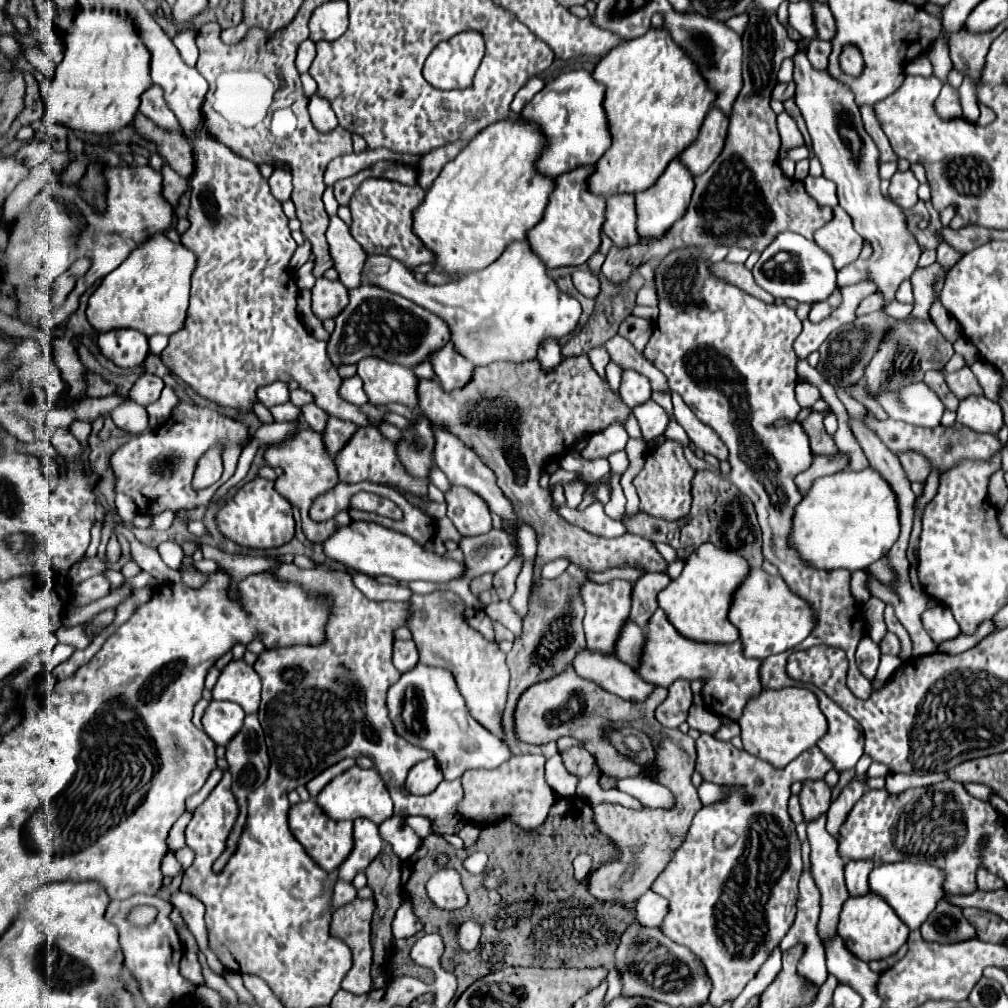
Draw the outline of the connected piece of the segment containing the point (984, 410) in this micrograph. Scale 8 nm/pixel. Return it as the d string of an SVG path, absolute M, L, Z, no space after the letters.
M968 396L958 406L958 422L974 428L974 432L998 434L1002 428L1002 410L986 396Z

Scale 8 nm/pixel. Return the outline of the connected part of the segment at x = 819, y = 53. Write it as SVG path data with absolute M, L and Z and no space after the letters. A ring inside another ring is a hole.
M814 38L808 48L808 58L812 66L818 70L824 70L828 66L828 56L830 56L830 44L820 38Z

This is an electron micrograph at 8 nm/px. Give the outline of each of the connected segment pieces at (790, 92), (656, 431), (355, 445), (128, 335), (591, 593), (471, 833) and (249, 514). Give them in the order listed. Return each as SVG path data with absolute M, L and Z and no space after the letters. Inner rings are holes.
M794 82L776 84L776 88L774 88L774 92L772 92L772 98L774 98L774 100L780 100L780 102L786 102L786 100L794 98L794 90L796 90Z
M648 400L648 402L640 404L640 406L636 406L634 416L636 416L636 420L640 424L640 430L642 430L642 434L644 434L644 438L648 442L662 436L668 422L670 422L666 410L662 406L658 406L654 400Z
M358 428L358 432L352 436L350 444L346 444L342 448L342 452L338 454L336 460L336 468L338 468L338 476L340 482L346 484L354 484L354 482L374 482L374 484L382 484L388 486L396 492L408 492L414 494L418 498L428 494L428 482L426 480L414 480L414 476L410 476L406 472L406 468L402 468L402 464L398 464L398 444L388 440L386 436L382 436L382 432L378 428Z
M118 328L102 332L98 336L98 346L106 358L116 366L138 366L148 354L148 338L132 328Z
M610 580L606 584L582 582L582 584L578 584L578 588L580 588L580 596L584 600L584 606L586 606L584 632L586 632L588 648L610 654L614 650L614 642L618 640L618 632L620 632L622 624L626 622L626 616L630 614L632 584L628 580Z
M466 824L466 826L458 832L458 836L464 840L464 848L470 848L470 846L478 840L480 832L482 832L482 828L480 828L478 824Z
M256 478L248 482L238 494L220 508L218 528L224 536L240 546L249 549L268 550L288 544L294 538L294 518L292 506L274 490L274 482L266 478Z

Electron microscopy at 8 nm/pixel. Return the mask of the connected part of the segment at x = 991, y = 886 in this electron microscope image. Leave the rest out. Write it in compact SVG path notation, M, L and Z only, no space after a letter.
M982 867L978 868L976 884L978 884L978 890L986 890L986 892L992 892L992 890L1000 890L1000 888L1004 888L1004 882L1002 882L998 876L986 872L986 869Z

